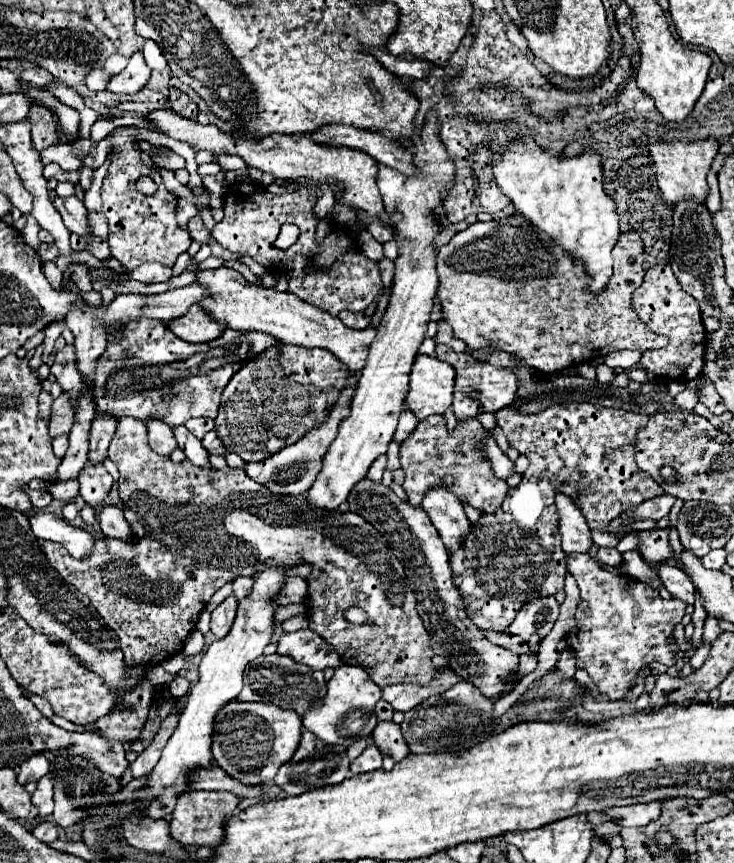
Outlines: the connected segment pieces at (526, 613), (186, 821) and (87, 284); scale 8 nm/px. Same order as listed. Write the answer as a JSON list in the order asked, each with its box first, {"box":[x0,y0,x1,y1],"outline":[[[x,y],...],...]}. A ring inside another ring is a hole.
[{"box":[508,596,558,640],"outline":[[[554,596],[534,598],[520,608],[508,632],[518,634],[524,640],[528,640],[532,634],[538,634],[540,640],[544,640],[552,630],[556,618],[558,618],[558,602]]]},{"box":[170,790,240,846],"outline":[[[194,790],[188,794],[178,796],[178,804],[172,814],[170,822],[170,834],[174,840],[182,844],[196,844],[196,846],[216,846],[224,838],[224,818],[230,816],[240,798],[234,796],[232,792],[204,792],[204,790]]]},{"box":[70,264,92,292],"outline":[[[78,264],[78,266],[72,266],[70,270],[70,278],[72,278],[72,282],[82,290],[82,292],[88,292],[88,290],[92,290],[92,282],[90,282],[90,276],[88,276],[88,268],[86,266],[82,266],[82,264]]]}]

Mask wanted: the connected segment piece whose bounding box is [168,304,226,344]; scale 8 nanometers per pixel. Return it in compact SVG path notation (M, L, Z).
M192 306L188 314L184 314L182 318L176 318L168 324L168 328L182 340L186 342L210 342L216 340L218 336L222 336L222 332L226 330L226 326L222 322L216 322L202 306Z

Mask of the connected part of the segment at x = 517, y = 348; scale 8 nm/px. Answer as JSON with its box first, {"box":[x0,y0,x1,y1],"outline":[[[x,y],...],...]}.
{"box":[438,214,658,372],"outline":[[[512,214],[502,220],[476,222],[458,232],[446,246],[438,248],[438,296],[444,320],[454,328],[454,336],[464,340],[470,350],[504,350],[522,358],[530,368],[540,372],[562,372],[618,350],[658,348],[658,336],[640,322],[632,308],[632,294],[644,280],[644,242],[636,232],[620,234],[614,248],[614,274],[600,294],[588,294],[588,274],[552,242],[544,232],[532,228],[532,222]]]}

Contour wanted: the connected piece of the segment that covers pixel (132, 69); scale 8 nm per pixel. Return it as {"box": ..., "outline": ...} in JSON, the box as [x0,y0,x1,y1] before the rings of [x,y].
{"box":[108,52,152,94],"outline":[[[136,52],[136,54],[132,54],[128,66],[120,74],[112,76],[108,90],[118,92],[118,94],[134,94],[146,86],[146,82],[150,80],[150,74],[152,74],[152,70],[142,60],[142,54]]]}

